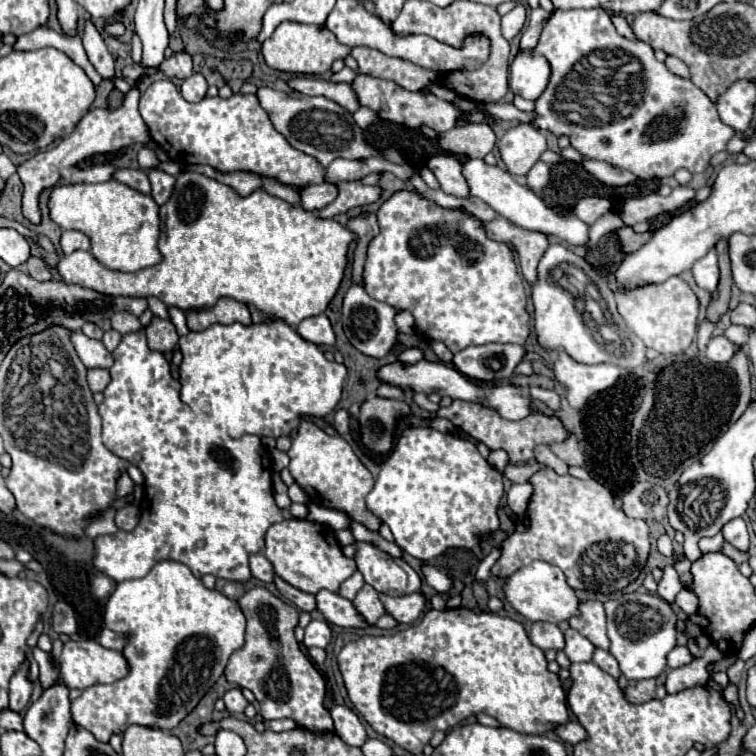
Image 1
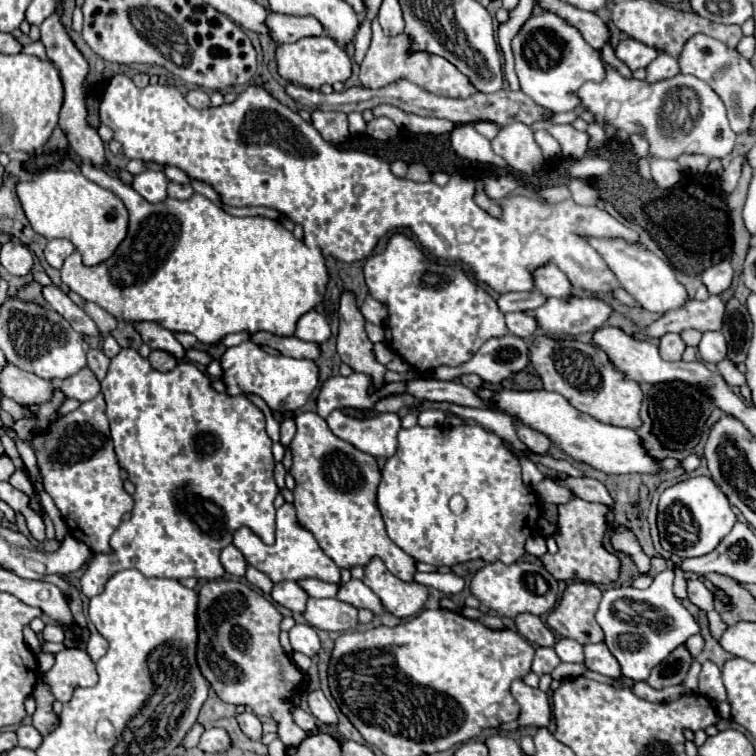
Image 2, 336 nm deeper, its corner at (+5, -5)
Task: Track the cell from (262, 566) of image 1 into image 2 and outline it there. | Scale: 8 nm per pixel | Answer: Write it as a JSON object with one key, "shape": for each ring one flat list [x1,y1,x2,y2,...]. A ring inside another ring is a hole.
{"shape":[[228,545,222,553,220,553,220,561,224,565,224,569,230,573,230,575,236,575,236,577,244,577,246,575,246,559,244,555,234,547,234,545]]}

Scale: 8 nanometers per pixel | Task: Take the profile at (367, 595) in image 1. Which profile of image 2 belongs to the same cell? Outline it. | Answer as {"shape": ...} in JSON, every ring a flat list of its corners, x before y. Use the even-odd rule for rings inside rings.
{"shape":[[308,599,304,617,322,631,350,631,358,625,358,609,340,599]]}

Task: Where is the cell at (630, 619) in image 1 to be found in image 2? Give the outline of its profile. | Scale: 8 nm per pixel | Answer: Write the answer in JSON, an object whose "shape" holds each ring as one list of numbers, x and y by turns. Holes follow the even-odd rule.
{"shape":[[666,569,654,577,654,583,640,591,634,587,612,587,606,589,596,611,596,621,604,631,604,643,616,657,622,677,644,681,650,671,662,663,676,647,680,647,690,635,700,631,694,617,672,593,674,571]]}

